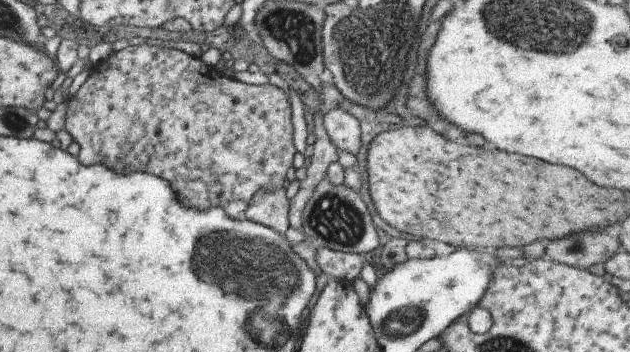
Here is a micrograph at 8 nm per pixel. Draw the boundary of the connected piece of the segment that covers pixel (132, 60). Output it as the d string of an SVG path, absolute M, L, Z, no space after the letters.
M132 45L126 46L120 51L112 53L104 61L98 61L96 65L90 66L91 73L72 99L68 100L66 105L66 119L64 128L80 146L80 151L76 159L82 165L92 165L92 163L102 163L108 169L114 169L114 173L133 173L145 172L164 179L170 189L178 195L178 201L186 207L192 209L206 209L206 207L222 207L226 211L226 217L230 219L241 219L252 195L258 191L274 191L287 184L286 171L292 164L295 148L292 141L292 123L290 117L289 102L286 95L278 87L270 84L265 85L246 85L233 78L222 75L214 67L206 66L199 58L186 55L182 51L172 49L172 47L163 47L160 45Z

